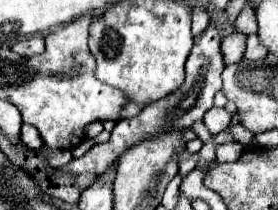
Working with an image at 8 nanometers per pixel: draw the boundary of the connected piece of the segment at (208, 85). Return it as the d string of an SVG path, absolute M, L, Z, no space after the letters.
M212 19L208 29L198 35L194 39L194 47L192 53L188 55L186 61L186 81L184 85L176 91L170 93L168 97L154 101L150 105L146 105L136 117L132 119L122 119L116 123L116 127L112 129L112 137L108 143L102 145L94 145L88 153L84 153L82 157L74 157L70 163L66 163L64 167L60 167L60 175L80 175L80 173L96 173L102 175L110 169L110 165L114 161L118 161L122 157L122 153L146 139L152 139L156 135L162 135L166 131L184 131L190 129L194 121L200 121L204 117L204 113L212 107L214 95L222 89L222 69L224 69L224 61L222 61L222 53L220 53L220 27L218 21Z

